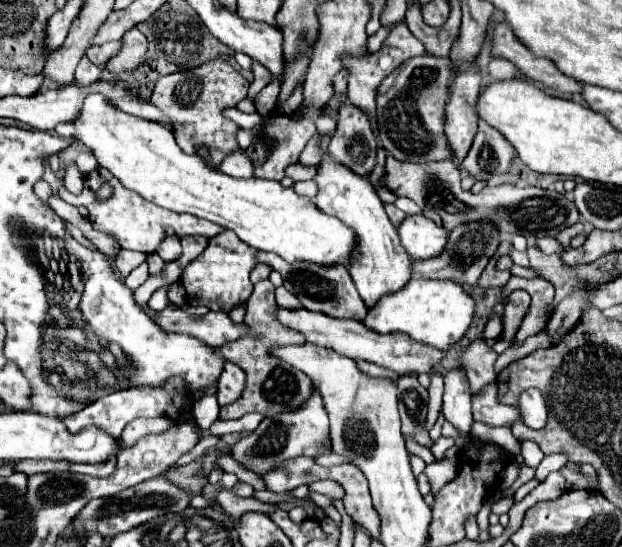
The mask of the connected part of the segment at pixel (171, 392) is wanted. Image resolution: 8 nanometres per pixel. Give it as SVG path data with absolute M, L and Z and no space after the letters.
M171 378L163 388L127 388L127 390L113 392L109 396L103 396L91 404L87 404L77 414L71 414L69 418L65 418L65 426L71 432L79 432L85 426L93 424L93 426L99 426L117 438L117 436L121 436L123 428L135 418L155 418L155 416L177 418L181 412L187 410L187 406L189 406L189 398L185 394L181 378Z

